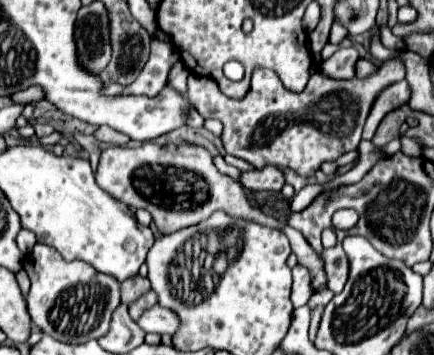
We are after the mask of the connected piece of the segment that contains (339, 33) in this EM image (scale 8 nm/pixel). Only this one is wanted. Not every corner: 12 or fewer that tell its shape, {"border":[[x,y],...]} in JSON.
{"border":[[334,20],[330,30],[330,42],[340,44],[346,30],[338,20]]}

